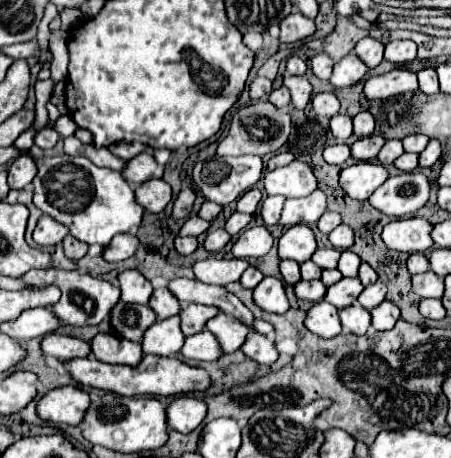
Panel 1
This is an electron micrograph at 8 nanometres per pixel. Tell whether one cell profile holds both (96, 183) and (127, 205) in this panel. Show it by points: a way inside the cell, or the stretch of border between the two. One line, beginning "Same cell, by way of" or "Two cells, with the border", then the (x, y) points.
Same cell, by way of (110, 196)

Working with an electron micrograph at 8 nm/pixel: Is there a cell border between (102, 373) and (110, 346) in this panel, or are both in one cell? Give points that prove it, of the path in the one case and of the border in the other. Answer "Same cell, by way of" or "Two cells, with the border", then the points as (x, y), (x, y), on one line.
Two cells, with the border (91, 356), (97, 358), (98, 361), (110, 365), (137, 367), (143, 361), (144, 355)

